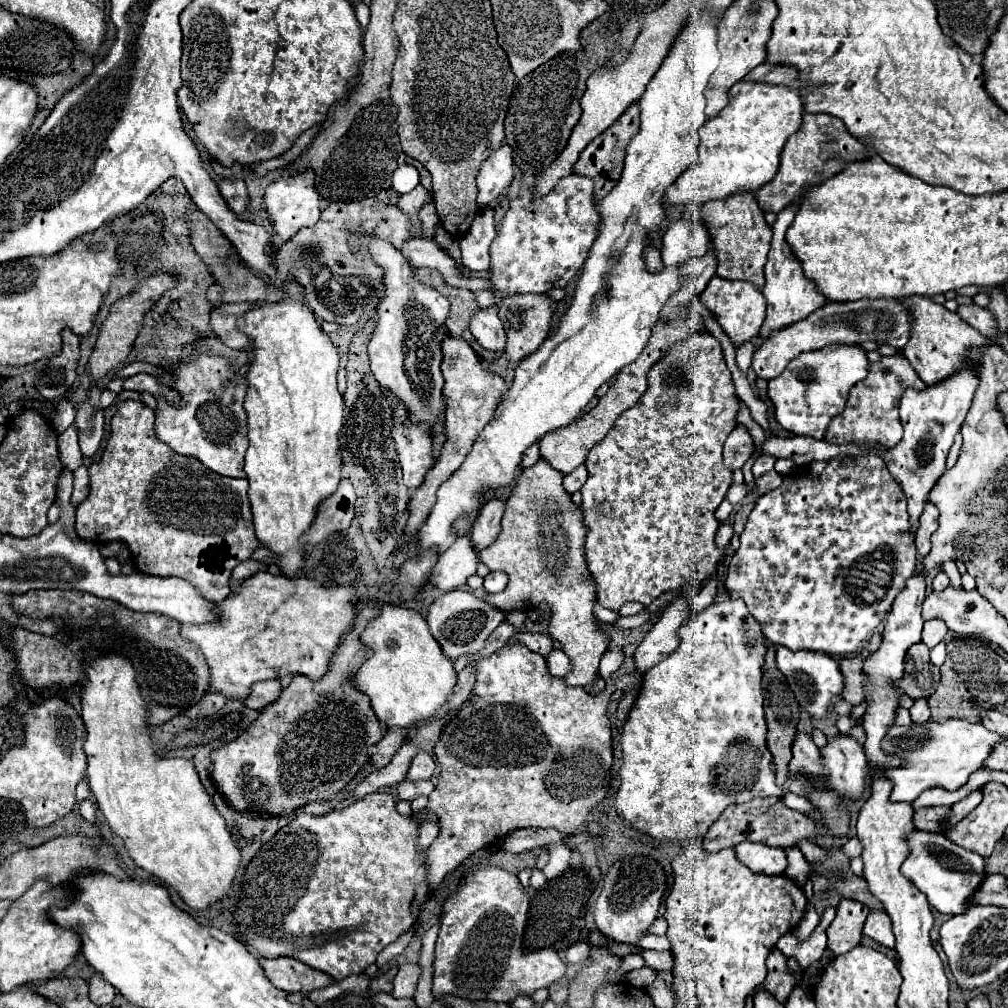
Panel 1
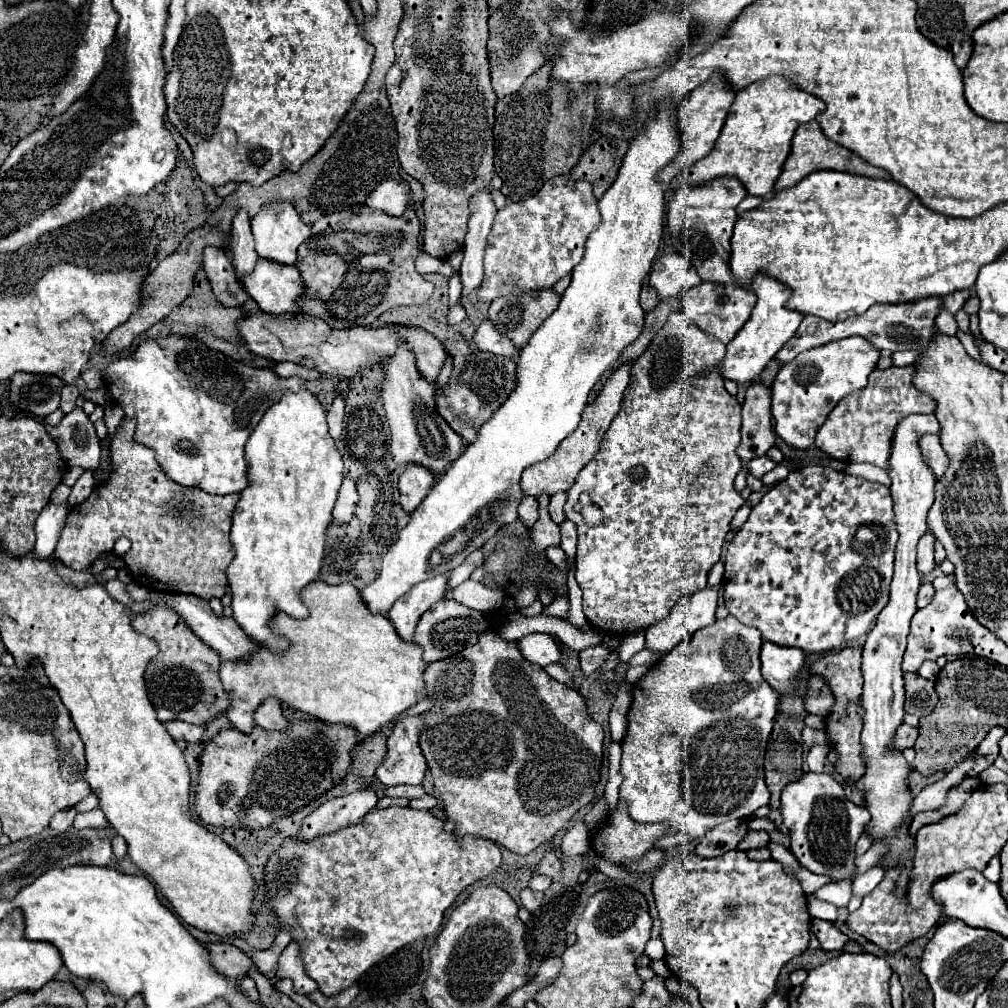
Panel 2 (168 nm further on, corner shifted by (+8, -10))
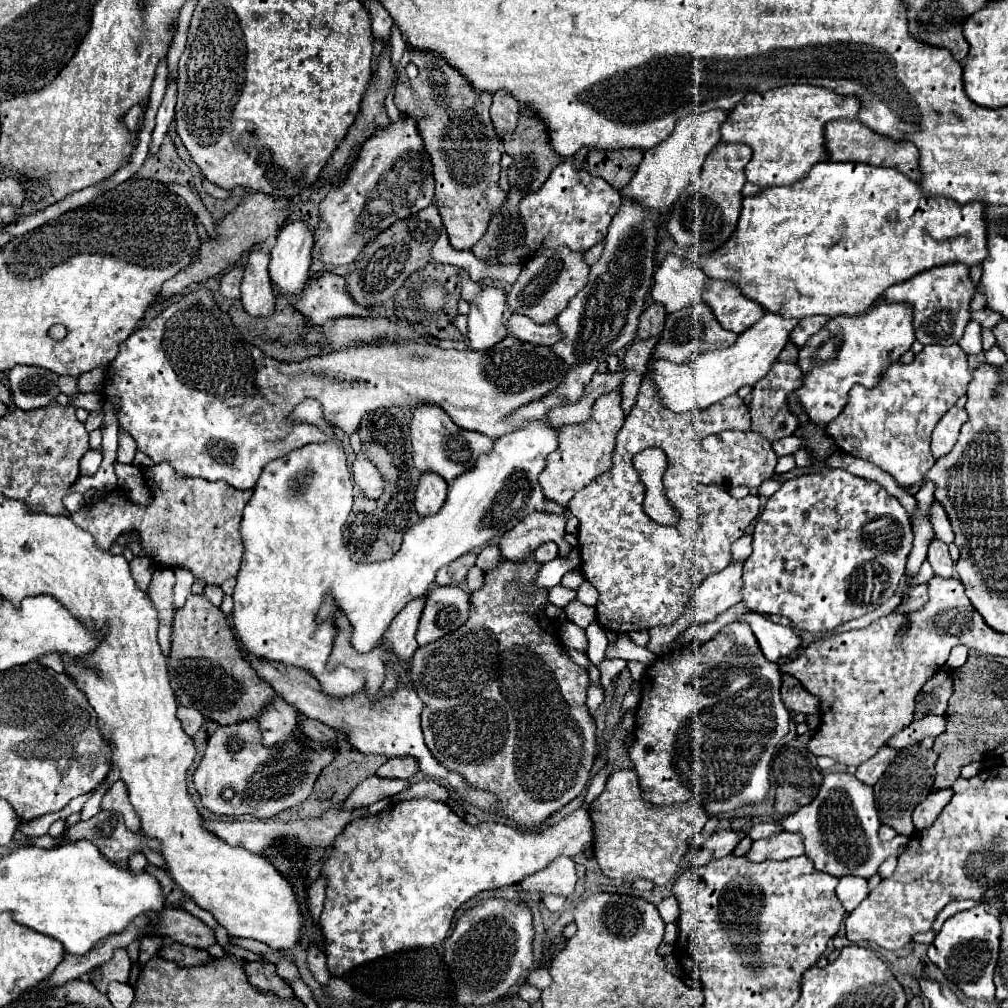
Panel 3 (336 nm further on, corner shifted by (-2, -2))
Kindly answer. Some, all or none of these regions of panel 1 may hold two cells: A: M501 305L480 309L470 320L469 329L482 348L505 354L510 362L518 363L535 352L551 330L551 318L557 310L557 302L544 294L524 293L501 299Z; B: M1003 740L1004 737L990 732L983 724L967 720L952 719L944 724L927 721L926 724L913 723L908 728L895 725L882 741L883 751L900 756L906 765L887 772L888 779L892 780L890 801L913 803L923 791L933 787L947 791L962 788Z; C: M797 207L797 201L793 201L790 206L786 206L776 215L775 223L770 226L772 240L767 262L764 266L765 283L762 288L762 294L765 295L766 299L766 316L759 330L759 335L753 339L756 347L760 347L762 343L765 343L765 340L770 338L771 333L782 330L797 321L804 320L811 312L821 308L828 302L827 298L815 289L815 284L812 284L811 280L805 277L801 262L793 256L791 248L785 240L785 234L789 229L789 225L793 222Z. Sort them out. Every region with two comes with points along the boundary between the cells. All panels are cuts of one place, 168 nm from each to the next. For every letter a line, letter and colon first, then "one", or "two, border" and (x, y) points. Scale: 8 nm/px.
A: two, border (498, 307), (498, 320), (502, 324), (506, 336), (504, 352)
B: one
C: one

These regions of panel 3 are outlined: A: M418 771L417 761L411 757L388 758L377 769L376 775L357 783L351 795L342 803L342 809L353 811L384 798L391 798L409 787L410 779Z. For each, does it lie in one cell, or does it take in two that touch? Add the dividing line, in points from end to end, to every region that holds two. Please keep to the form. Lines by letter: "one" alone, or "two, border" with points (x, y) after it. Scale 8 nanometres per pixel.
A: two, border (376, 775), (391, 778), (406, 780)

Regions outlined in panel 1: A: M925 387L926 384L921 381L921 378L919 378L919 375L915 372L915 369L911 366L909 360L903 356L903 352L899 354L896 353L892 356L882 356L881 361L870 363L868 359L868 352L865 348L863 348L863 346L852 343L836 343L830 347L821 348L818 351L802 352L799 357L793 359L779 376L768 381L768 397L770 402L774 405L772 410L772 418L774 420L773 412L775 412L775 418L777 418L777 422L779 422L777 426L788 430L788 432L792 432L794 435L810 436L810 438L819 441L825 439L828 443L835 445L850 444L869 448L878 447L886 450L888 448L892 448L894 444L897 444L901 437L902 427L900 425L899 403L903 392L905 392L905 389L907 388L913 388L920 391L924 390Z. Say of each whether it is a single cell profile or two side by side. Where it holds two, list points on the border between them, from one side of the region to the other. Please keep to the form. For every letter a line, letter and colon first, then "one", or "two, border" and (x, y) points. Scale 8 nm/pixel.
A: two, border (870, 363), (866, 375), (848, 391), (842, 409), (829, 423), (825, 430), (824, 438)

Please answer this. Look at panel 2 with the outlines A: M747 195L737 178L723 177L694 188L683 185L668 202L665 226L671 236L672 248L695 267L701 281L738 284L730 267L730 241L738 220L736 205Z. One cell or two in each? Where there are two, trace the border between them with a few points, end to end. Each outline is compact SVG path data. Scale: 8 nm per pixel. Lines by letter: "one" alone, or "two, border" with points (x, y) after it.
A: one

